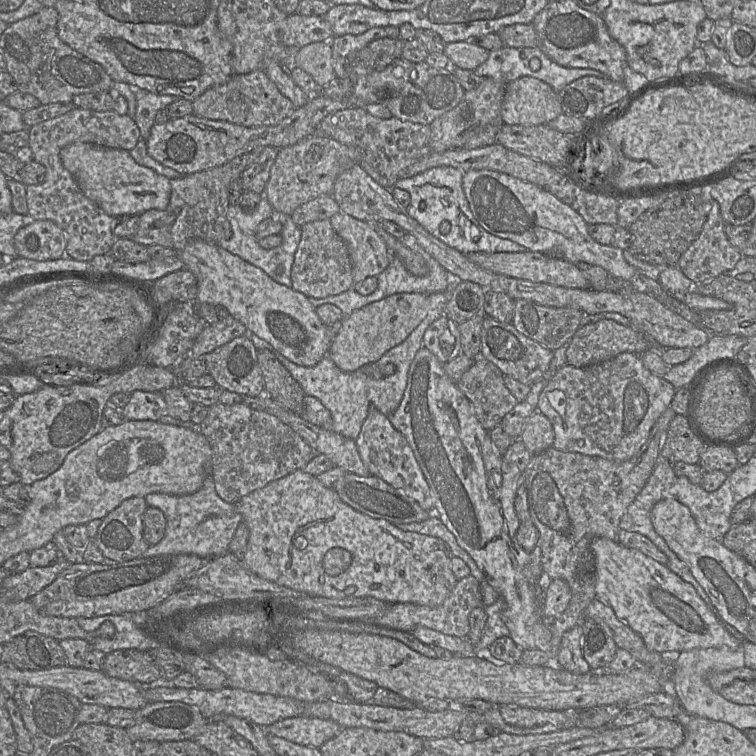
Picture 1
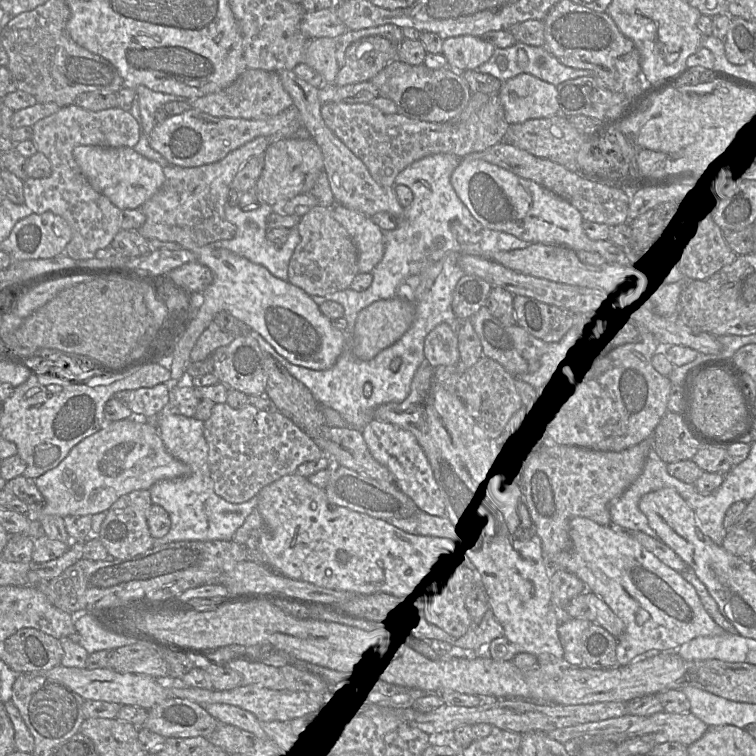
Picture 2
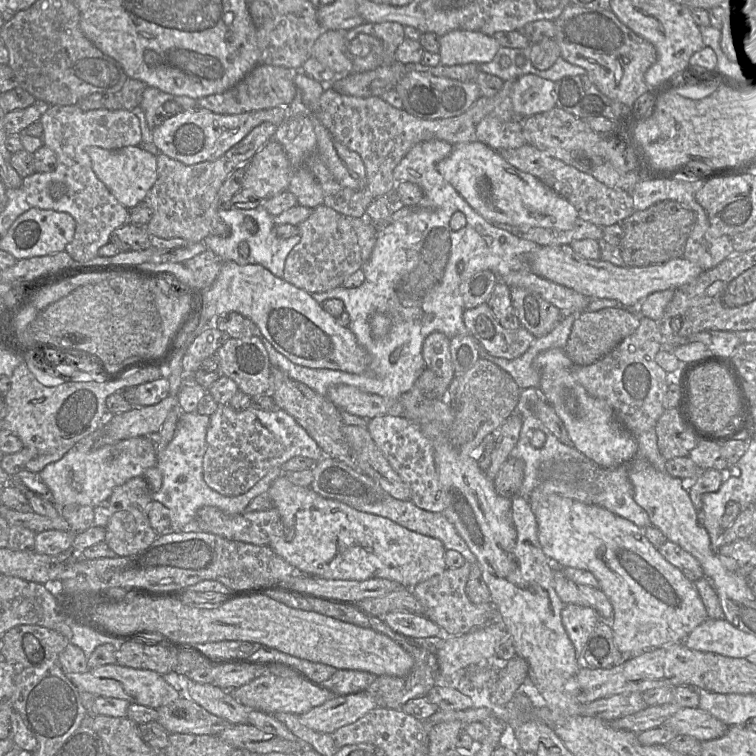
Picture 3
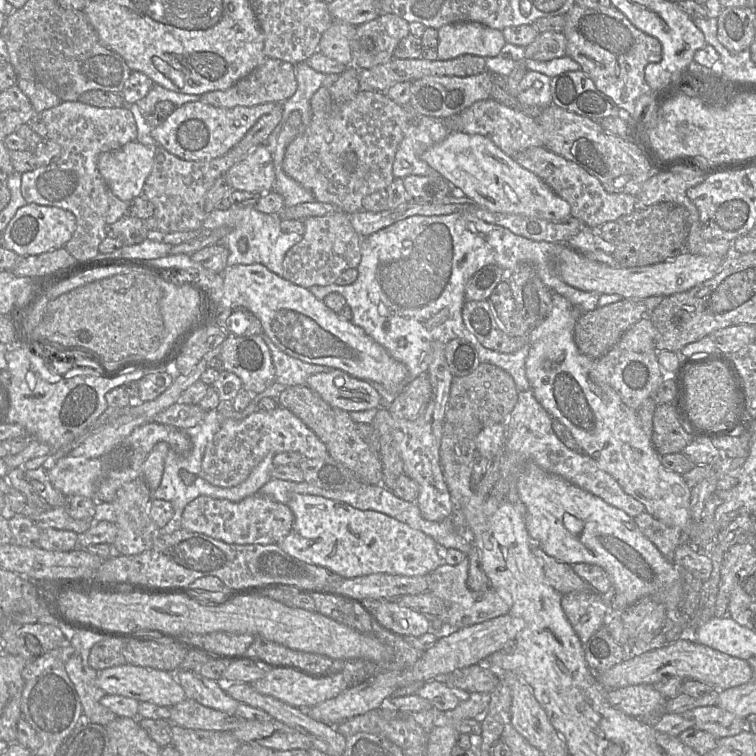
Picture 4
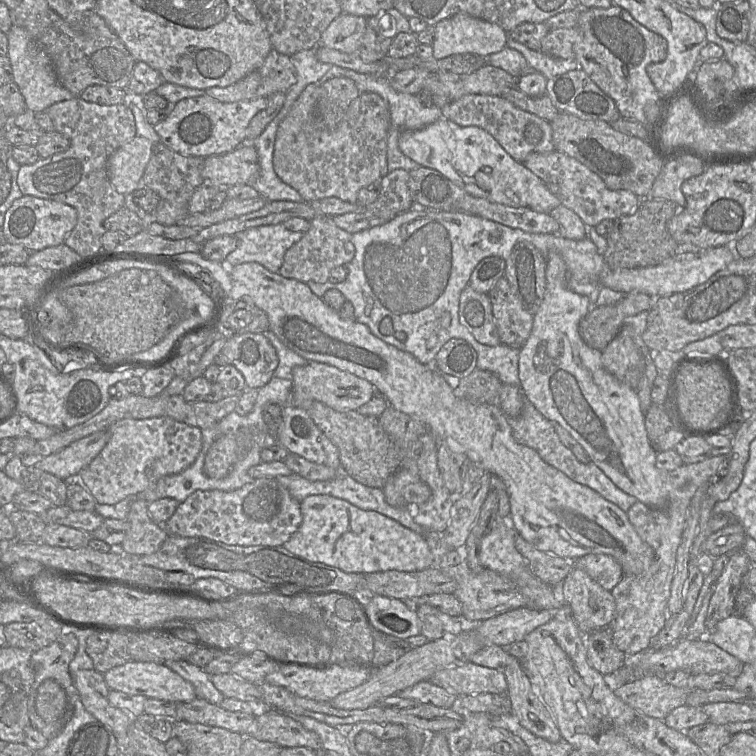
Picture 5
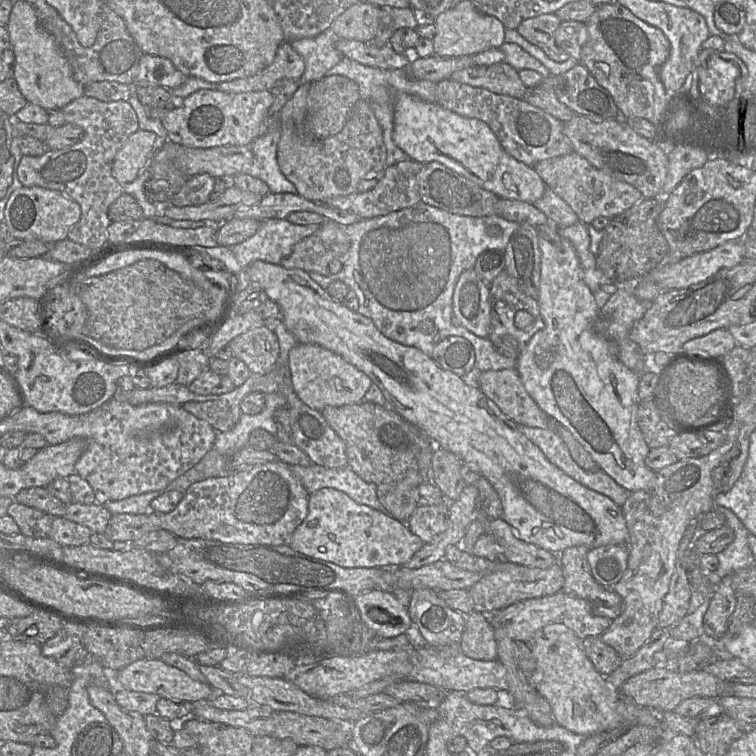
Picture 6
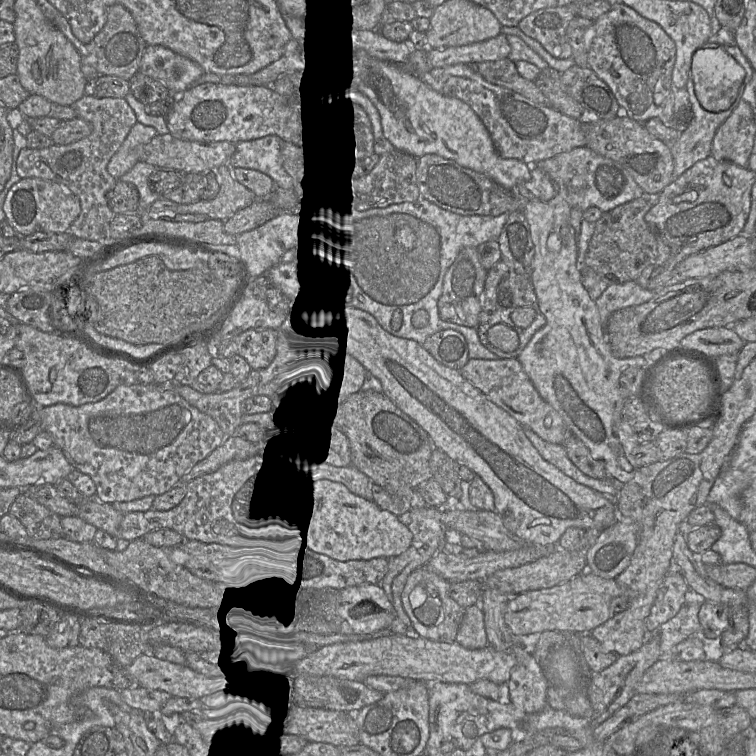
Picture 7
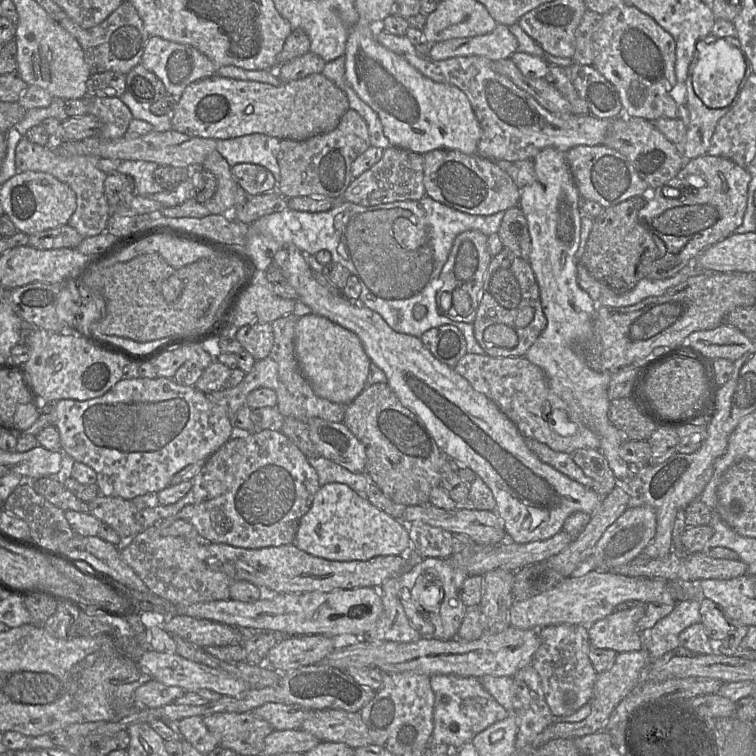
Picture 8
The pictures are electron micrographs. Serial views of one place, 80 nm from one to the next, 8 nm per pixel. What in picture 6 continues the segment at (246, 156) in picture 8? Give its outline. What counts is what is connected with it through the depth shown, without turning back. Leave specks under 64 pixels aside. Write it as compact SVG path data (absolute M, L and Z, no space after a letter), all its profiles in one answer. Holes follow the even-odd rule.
M280 113L274 121L267 133L251 142L253 161L246 173L264 181L272 193L297 194L295 185L284 176L277 161L277 147L281 137Z

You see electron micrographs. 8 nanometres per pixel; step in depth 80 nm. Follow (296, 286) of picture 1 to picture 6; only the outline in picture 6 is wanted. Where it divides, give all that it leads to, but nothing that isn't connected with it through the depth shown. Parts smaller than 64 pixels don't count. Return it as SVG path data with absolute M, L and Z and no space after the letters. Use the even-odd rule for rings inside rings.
M324 221L315 233L296 243L291 253L282 259L279 264L285 269L301 269L307 273L314 271L322 275L330 275L327 269L329 263L335 259L339 260L350 248L348 235L339 227L339 223Z

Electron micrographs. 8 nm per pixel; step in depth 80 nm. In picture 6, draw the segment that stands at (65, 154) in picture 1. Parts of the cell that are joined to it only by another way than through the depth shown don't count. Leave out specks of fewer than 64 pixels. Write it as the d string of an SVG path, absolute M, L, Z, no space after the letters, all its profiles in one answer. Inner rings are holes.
M138 129L117 152L112 163L111 174L121 184L134 181L139 172L148 167L155 151L157 135Z

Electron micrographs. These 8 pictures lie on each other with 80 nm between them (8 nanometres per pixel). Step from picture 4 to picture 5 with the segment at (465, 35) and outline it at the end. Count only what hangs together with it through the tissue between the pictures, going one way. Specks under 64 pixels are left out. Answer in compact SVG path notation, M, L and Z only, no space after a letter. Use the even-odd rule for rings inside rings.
M455 14L434 27L433 58L437 60L455 54L477 54L486 58L507 46L508 33L503 28L467 14Z

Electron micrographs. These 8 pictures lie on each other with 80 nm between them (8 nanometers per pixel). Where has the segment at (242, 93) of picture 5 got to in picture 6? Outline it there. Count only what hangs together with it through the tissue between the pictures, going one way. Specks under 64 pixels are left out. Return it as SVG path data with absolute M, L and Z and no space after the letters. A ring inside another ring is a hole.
M284 41L277 50L274 61L255 75L217 84L216 90L227 93L271 90L281 79L299 80L305 69L303 58L292 45Z

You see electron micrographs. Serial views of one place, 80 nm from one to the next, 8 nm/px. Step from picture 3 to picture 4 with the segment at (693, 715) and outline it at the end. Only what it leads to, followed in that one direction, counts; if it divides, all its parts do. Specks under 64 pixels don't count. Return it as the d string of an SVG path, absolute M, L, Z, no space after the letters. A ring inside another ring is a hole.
M701 706L682 713L693 720L693 727L706 731L717 739L734 736L747 729L746 719L716 706Z

